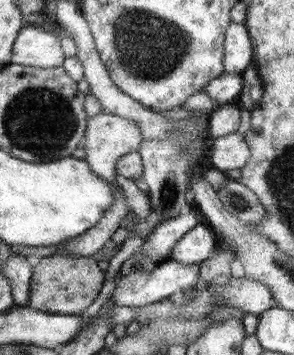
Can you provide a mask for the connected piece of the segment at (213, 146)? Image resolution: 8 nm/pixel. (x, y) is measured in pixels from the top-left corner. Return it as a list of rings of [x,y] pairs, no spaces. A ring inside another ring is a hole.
[[[238,132],[208,140],[206,150],[214,168],[225,173],[232,168],[243,168],[250,157],[250,148]]]

